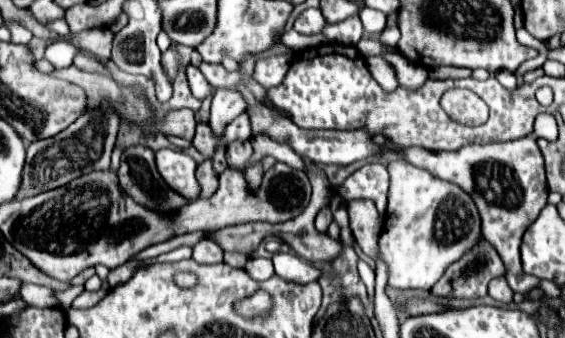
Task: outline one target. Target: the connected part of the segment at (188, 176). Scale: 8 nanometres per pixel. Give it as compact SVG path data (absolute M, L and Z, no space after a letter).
M163 148L155 152L155 160L157 170L161 170L161 176L173 190L190 200L198 198L200 188L195 175L197 162L191 156L173 148Z

